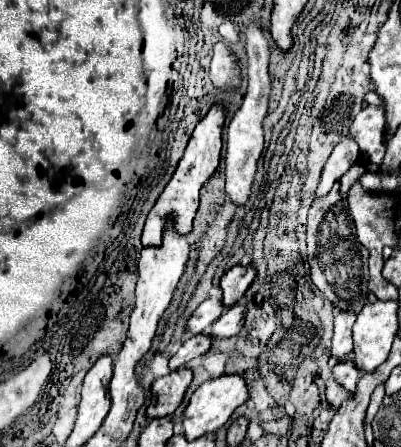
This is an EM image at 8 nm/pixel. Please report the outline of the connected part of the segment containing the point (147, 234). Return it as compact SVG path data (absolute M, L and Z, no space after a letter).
M214 104L212 110L194 128L194 132L186 144L184 156L182 156L172 180L168 182L168 186L164 188L158 202L154 204L154 208L148 214L148 220L146 220L144 232L142 232L142 246L144 248L162 244L162 234L166 230L168 218L174 222L174 230L178 234L188 234L192 230L192 220L194 220L194 214L198 210L198 192L206 184L206 180L214 174L214 170L218 168L218 162L220 162L220 150L222 150L222 138L220 136L222 136L224 116L226 116L226 112L222 110L222 106Z

